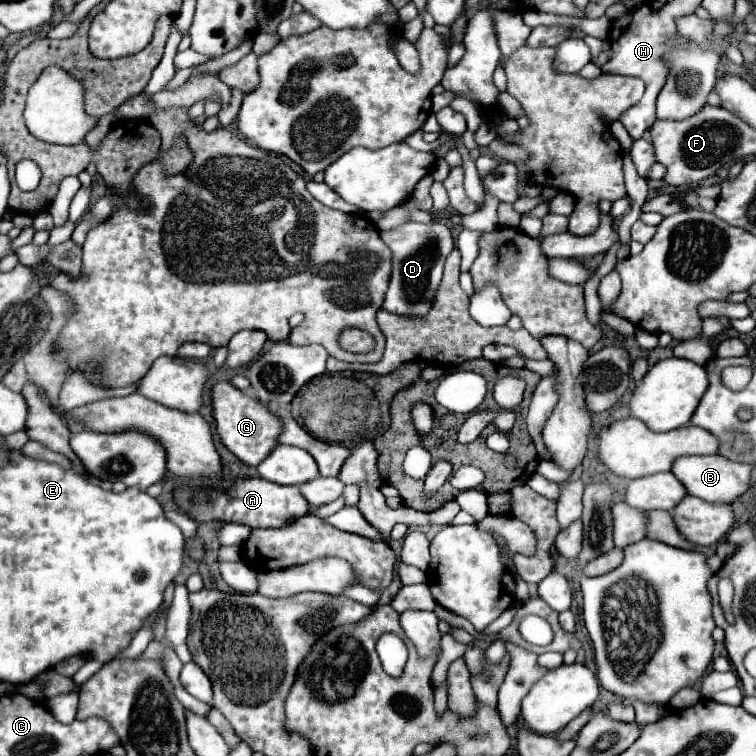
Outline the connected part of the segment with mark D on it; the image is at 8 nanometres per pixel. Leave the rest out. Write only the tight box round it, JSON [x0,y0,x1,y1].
[380,220,454,316]

